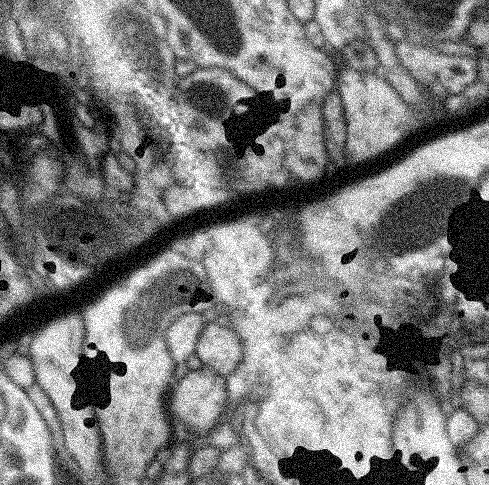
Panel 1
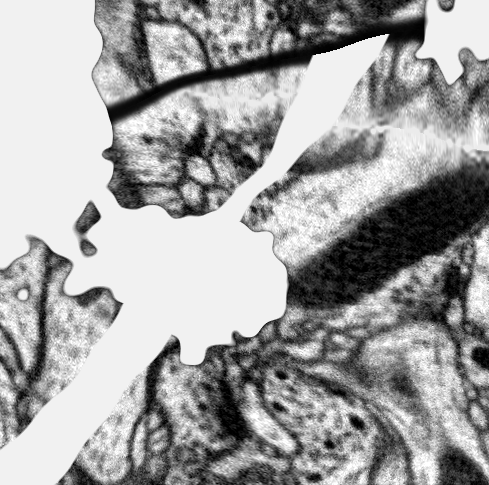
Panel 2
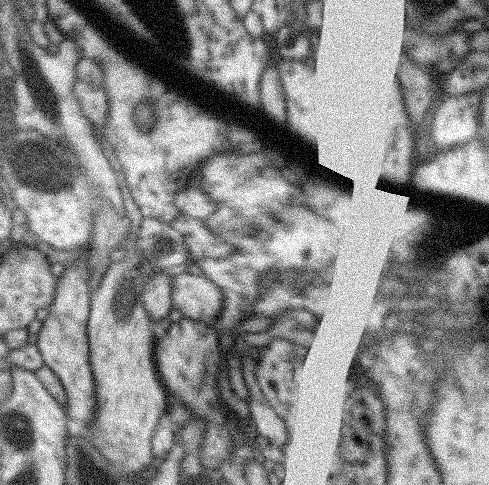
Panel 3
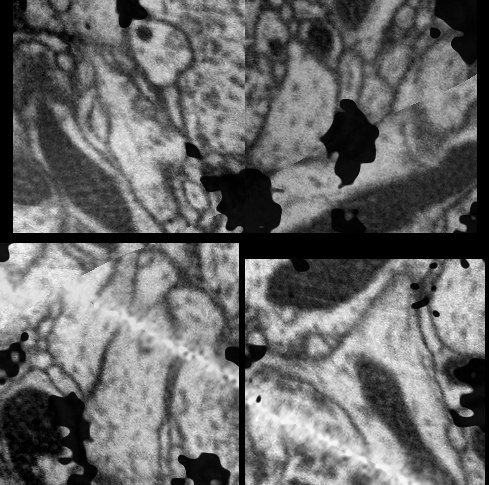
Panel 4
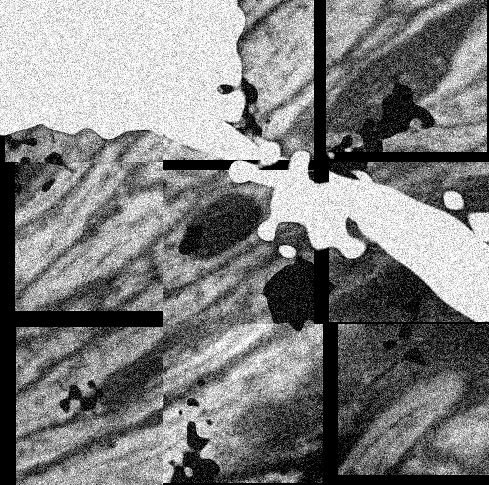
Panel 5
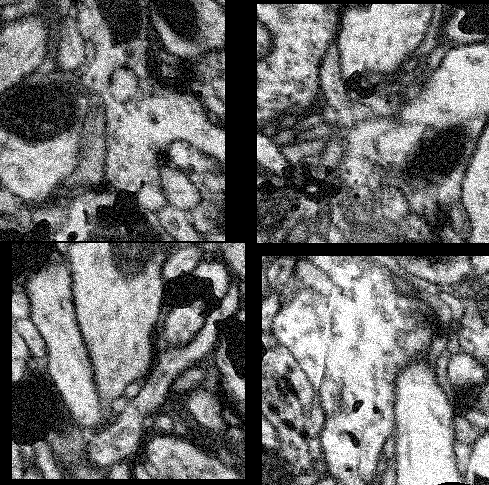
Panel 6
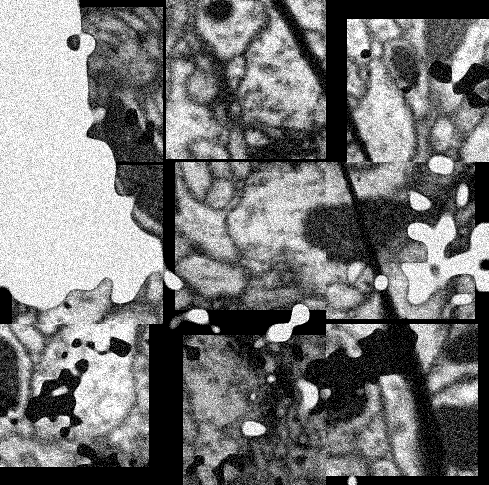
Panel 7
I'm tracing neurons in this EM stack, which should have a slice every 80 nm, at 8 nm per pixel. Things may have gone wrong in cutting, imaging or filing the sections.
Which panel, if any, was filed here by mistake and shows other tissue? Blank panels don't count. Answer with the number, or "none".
5

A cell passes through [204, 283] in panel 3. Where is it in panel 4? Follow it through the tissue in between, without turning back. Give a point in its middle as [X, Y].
[194, 315]

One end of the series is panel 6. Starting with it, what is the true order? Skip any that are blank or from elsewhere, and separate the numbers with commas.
6, 1, 3, 2, 4, 7

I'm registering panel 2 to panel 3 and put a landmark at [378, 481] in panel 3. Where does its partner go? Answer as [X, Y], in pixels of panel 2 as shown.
[359, 471]

